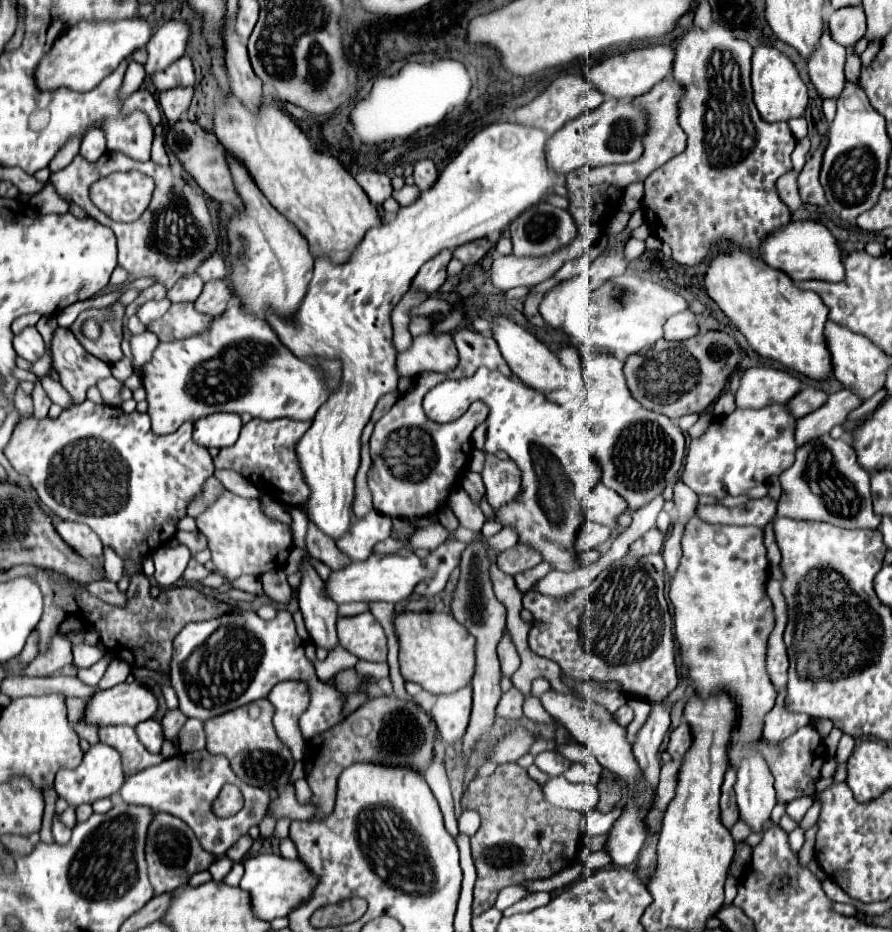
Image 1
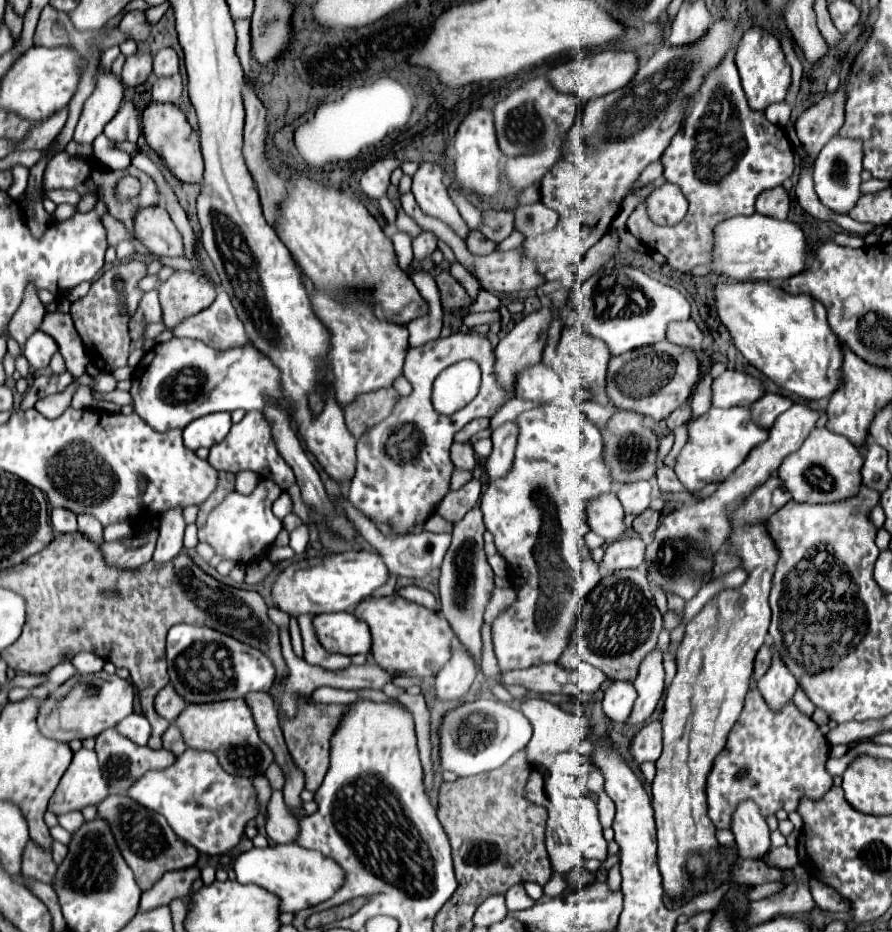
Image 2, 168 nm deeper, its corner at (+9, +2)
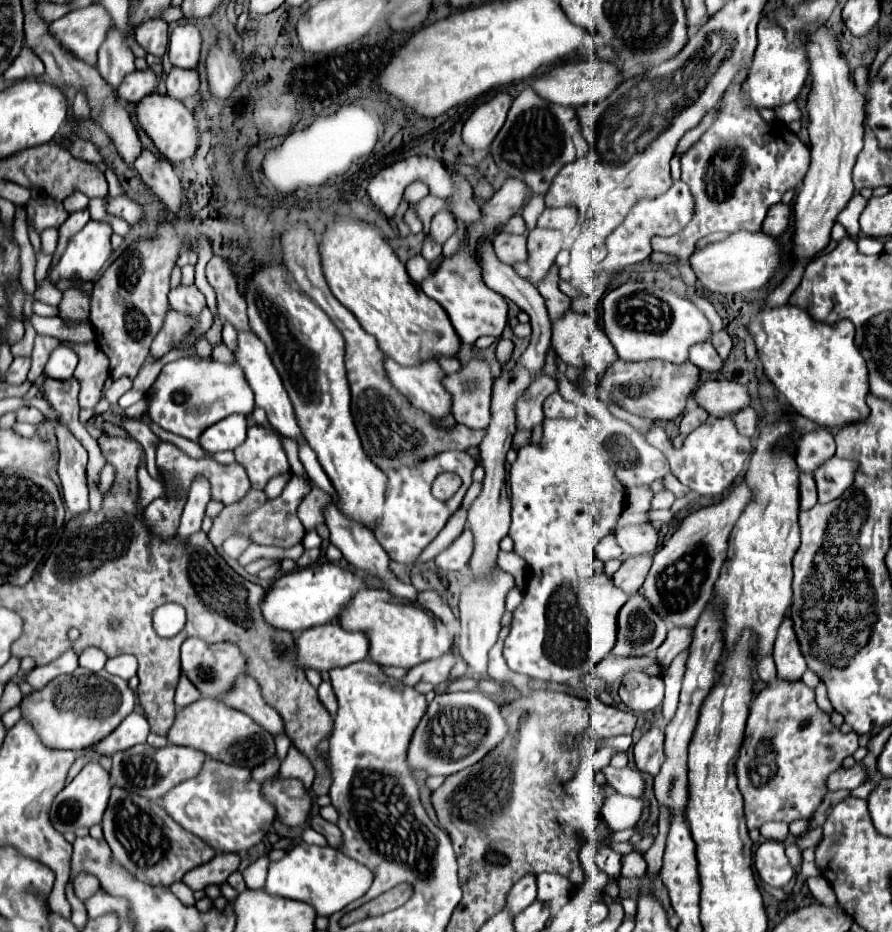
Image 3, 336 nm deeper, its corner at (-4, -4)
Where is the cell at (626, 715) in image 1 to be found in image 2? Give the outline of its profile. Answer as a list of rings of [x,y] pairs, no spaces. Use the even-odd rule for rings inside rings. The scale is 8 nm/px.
[[[615,682],[603,698],[603,712],[613,722],[625,722],[629,718],[629,712],[633,708],[633,702],[637,698],[635,688],[629,682]]]

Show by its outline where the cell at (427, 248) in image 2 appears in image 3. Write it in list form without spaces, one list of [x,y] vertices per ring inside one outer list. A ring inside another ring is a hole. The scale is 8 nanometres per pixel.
[[[440,210],[438,214],[434,214],[432,224],[430,224],[430,234],[438,244],[444,244],[454,232],[456,232],[456,220],[452,212]]]

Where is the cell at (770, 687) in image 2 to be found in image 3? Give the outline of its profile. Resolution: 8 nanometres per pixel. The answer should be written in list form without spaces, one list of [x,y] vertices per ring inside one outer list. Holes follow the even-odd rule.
[[[788,614],[784,616],[784,622],[778,628],[778,638],[774,642],[772,656],[774,656],[780,678],[784,678],[784,680],[802,678],[802,674],[806,670],[806,660],[800,652],[796,634],[792,632],[792,620],[788,620]]]

